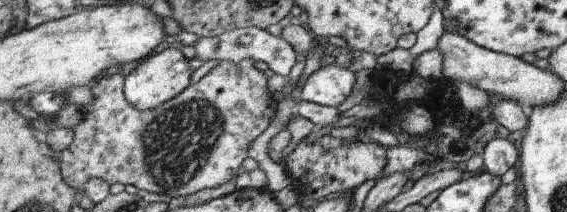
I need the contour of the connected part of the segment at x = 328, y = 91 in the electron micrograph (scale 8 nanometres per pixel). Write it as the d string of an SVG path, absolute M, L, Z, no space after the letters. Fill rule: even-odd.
M327 62L307 77L300 95L293 101L306 101L323 107L336 107L350 94L355 73Z

